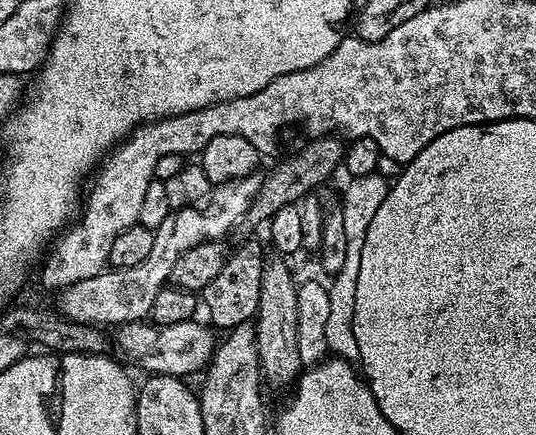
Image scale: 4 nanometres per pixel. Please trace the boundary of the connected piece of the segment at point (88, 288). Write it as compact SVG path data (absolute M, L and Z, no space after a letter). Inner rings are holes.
M255 171L247 177L213 186L210 194L195 205L171 209L168 219L164 219L164 223L154 230L152 251L148 251L148 256L142 262L127 269L110 267L100 275L92 275L92 279L80 279L80 283L72 283L57 294L57 312L70 321L99 327L117 327L128 321L149 318L156 294L168 284L172 267L176 267L176 259L180 259L188 247L196 247L196 243L229 238L230 229L242 223L248 207L252 207L252 199L256 199L262 179L263 174Z

